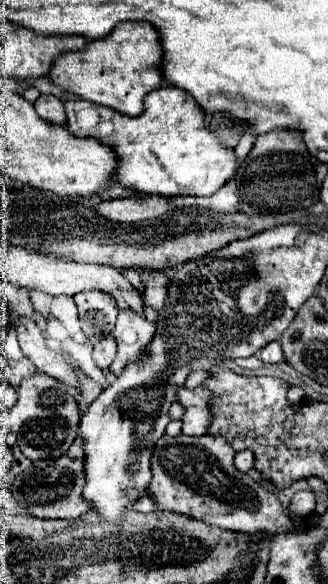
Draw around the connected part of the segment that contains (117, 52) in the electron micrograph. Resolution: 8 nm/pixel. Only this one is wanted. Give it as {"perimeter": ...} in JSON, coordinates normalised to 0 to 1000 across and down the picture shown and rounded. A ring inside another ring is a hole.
{"perimeter":[[[366,38],[323,65],[280,68],[226,89],[183,89],[146,120],[146,137],[250,171],[341,185],[384,199],[421,199],[427,188],[439,188],[439,161],[494,144],[488,106],[494,82],[476,51],[445,38]]]}

